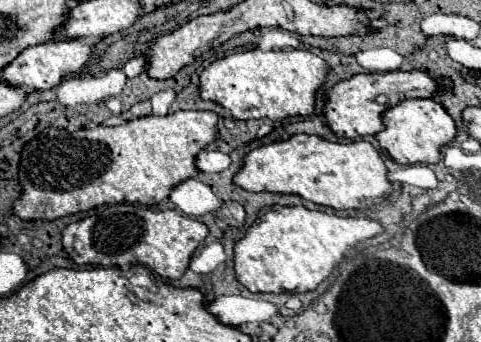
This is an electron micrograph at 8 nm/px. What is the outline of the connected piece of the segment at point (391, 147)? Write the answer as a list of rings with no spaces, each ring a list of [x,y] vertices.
[[[414,98],[396,104],[384,112],[386,128],[376,134],[380,146],[390,154],[398,164],[436,164],[440,160],[442,146],[450,144],[456,138],[454,118],[432,98]]]

